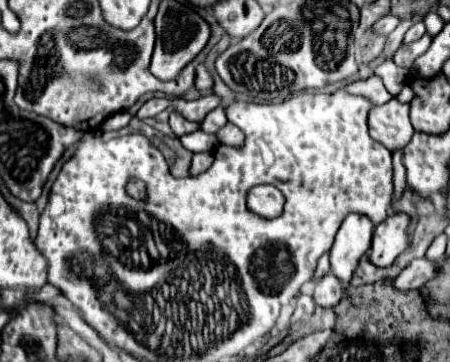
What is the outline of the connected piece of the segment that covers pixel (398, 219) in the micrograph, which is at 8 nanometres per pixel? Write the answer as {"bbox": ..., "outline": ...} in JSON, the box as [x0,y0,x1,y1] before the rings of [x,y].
{"bbox":[368,213,408,267],"outline":[[[392,213],[374,227],[368,255],[376,267],[388,267],[408,247],[406,227],[408,217],[404,213]]]}

